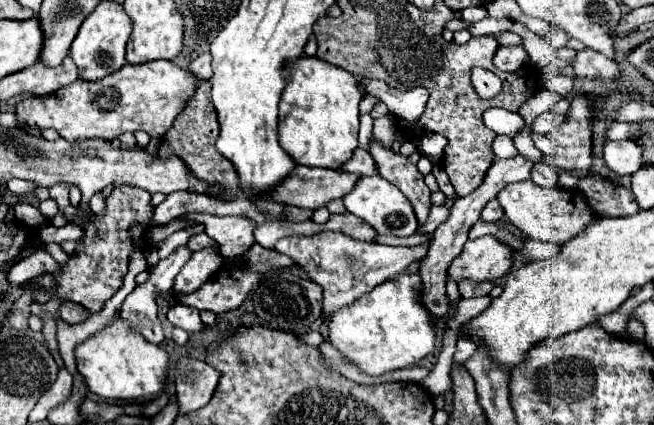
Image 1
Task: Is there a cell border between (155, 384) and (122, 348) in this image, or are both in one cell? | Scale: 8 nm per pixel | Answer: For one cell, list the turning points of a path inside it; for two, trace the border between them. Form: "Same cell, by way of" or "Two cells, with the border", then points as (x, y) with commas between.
Same cell, by way of (123, 343)

